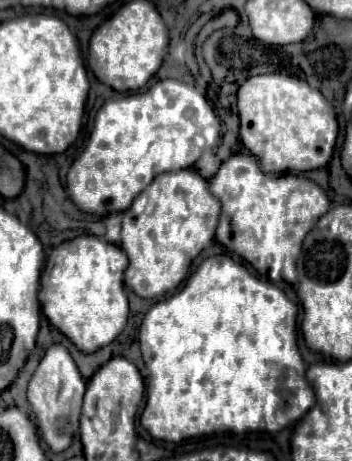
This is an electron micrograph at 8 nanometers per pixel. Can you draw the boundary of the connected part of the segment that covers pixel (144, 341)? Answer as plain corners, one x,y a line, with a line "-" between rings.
211,256
199,264
199,268
189,276
185,286
175,292
173,296
157,302
149,314
145,314
143,324
139,328
139,345
145,366
149,368
147,380
147,404
141,414
141,426
157,440
167,442
181,442
195,436
205,436
213,432
279,432
289,424
301,420
313,406
315,406
315,392
305,378
305,362
297,348
295,336
295,322
297,322
297,306
285,296
281,288
277,288
270,280
249,272
243,264
237,264
231,256

